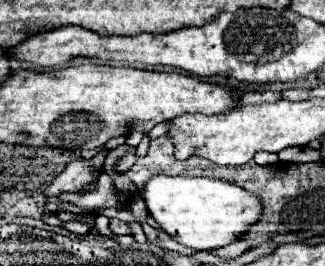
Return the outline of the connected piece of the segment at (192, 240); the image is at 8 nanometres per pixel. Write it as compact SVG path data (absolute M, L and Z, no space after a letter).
M158 177L146 185L142 199L156 223L178 243L192 249L218 249L238 241L262 217L262 201L230 181L212 177Z

